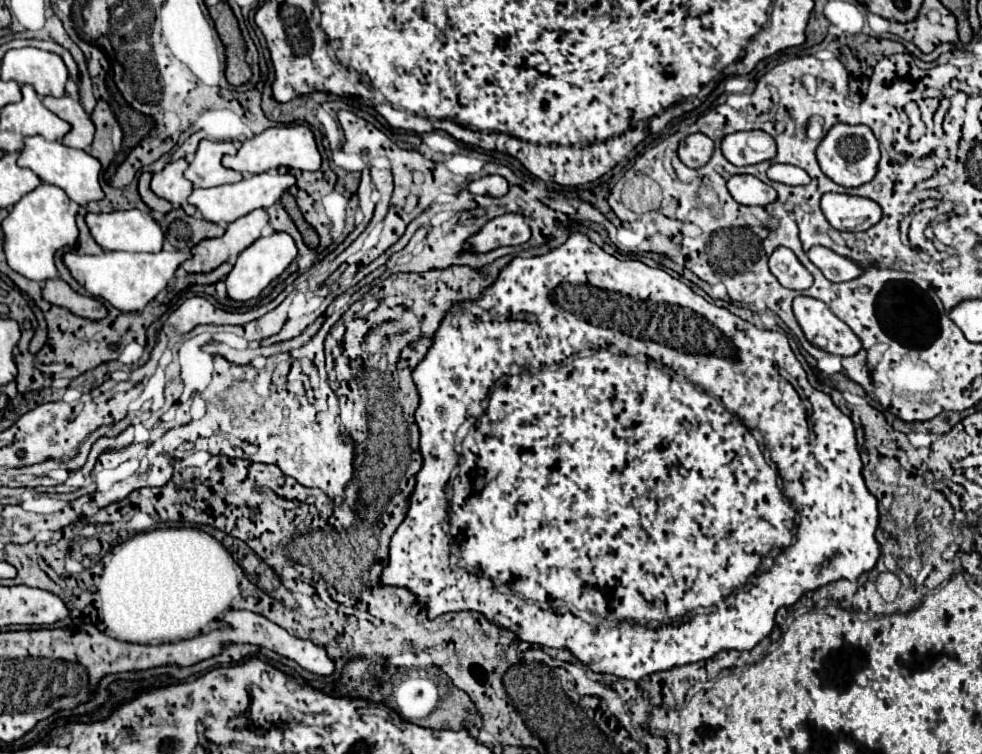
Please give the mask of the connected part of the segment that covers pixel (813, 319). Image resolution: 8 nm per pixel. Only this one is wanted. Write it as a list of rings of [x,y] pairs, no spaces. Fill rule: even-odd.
[[[801,295],[793,301],[793,311],[807,341],[823,351],[849,357],[863,347],[861,339],[851,331],[851,327],[833,315],[823,301]]]

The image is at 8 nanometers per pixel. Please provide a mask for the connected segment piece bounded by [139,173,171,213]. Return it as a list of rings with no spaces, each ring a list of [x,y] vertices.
[[[141,173],[139,177],[139,195],[141,199],[145,201],[145,205],[153,211],[159,211],[159,213],[169,213],[171,211],[171,203],[157,197],[151,189],[149,189],[149,181],[151,181],[151,173]]]

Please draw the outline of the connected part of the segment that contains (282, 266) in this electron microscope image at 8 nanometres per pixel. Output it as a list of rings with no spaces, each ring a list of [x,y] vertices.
[[[273,233],[269,237],[257,239],[253,245],[249,245],[239,255],[233,271],[225,279],[229,297],[235,301],[249,301],[249,299],[257,297],[273,279],[277,279],[289,267],[289,263],[295,257],[297,257],[297,247],[295,247],[295,241],[291,239],[291,235],[287,235],[287,233]]]

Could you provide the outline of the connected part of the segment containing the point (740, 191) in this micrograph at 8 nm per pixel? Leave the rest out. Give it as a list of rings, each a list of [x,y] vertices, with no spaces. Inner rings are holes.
[[[733,175],[727,181],[731,197],[741,205],[769,205],[777,199],[777,191],[753,175]]]

